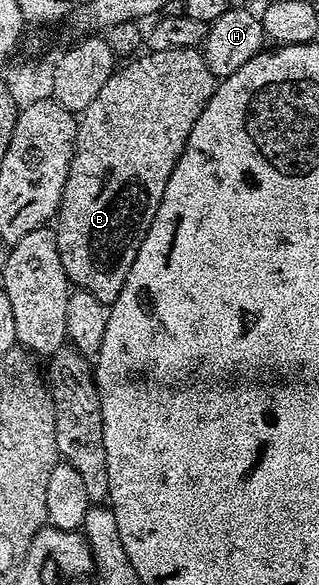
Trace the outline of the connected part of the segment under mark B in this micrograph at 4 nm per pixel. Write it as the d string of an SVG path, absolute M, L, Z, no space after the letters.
M194 47L147 51L143 53L140 59L137 58L124 62L122 66L114 70L105 85L102 86L97 97L78 116L75 128L75 152L71 158L65 189L59 202L57 222L53 227L57 237L57 249L61 253L61 265L65 265L65 273L68 280L76 288L93 293L93 297L97 297L97 301L108 305L119 296L121 285L125 285L125 277L129 277L129 269L133 269L133 261L137 257L137 249L141 249L141 241L145 241L145 233L149 233L149 229L153 225L153 217L157 213L157 205L161 205L161 197L165 197L165 185L169 185L169 177L189 141L189 133L193 133L193 125L197 125L197 117L201 117L205 105L209 105L209 97L213 97L217 86L217 78L210 71L209 65L203 60L202 50Z

